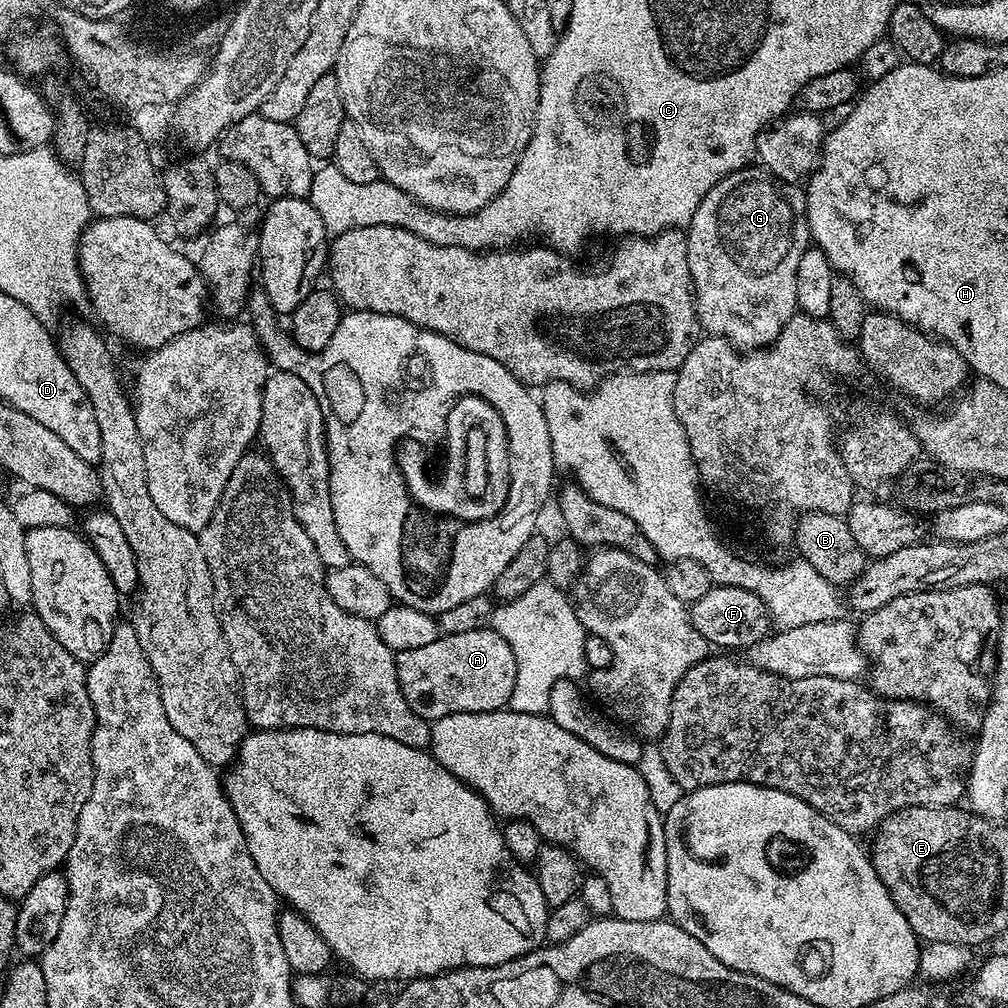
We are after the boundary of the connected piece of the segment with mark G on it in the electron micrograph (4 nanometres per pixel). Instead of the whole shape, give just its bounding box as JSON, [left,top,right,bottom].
[686,166,810,350]

